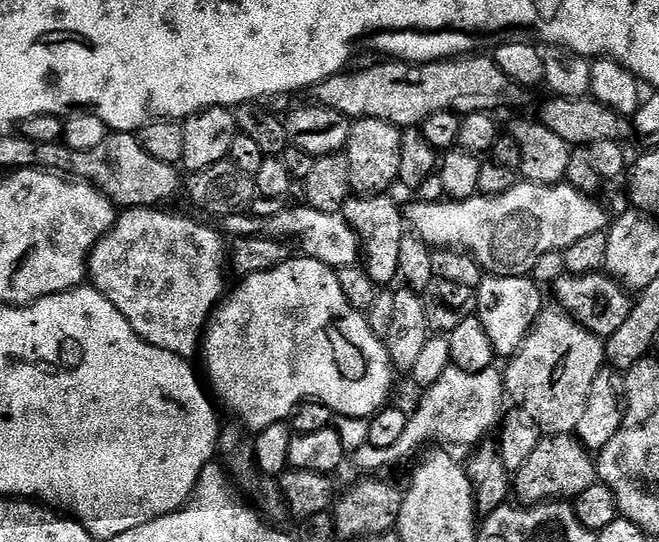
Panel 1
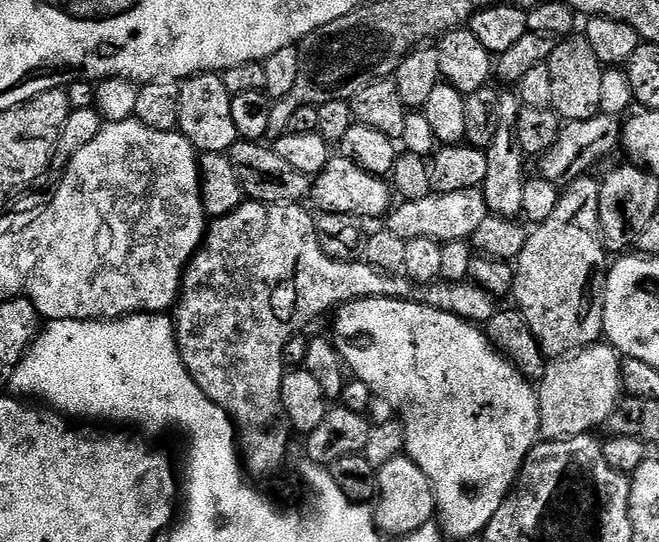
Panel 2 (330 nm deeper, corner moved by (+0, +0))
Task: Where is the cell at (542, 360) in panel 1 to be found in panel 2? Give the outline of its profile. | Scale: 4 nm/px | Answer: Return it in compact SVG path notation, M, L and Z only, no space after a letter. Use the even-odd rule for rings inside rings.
M585 174L579 176L577 180L567 185L559 193L557 198L557 206L551 211L550 218L541 224L535 225L529 231L526 238L526 246L522 246L522 254L518 254L518 258L514 262L514 271L516 277L512 283L511 295L516 296L514 300L515 307L520 309L521 314L526 318L526 326L530 326L530 330L534 334L534 338L540 343L540 348L544 351L545 357L555 358L557 356L565 356L567 352L576 352L580 348L586 348L589 344L595 344L604 335L604 277L610 267L610 256L605 251L603 238L600 236L599 228L599 192L600 184L595 180L592 181L591 175Z

